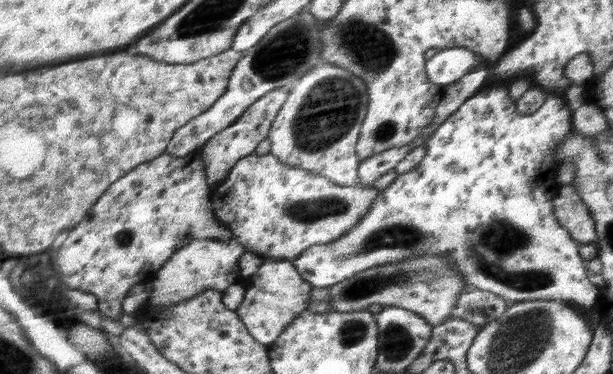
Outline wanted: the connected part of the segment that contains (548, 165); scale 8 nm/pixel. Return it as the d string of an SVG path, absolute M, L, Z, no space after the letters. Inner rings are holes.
M497 83L486 87L481 91L481 94L477 93L476 97L469 99L452 116L447 117L442 125L436 130L436 133L426 140L423 148L427 148L427 155L425 155L424 161L417 169L409 171L409 173L399 173L396 179L379 195L377 195L377 201L375 201L372 207L368 210L365 217L361 217L361 221L353 227L345 236L339 237L337 241L331 241L331 243L325 243L325 245L313 245L312 248L305 249L305 252L296 259L296 269L301 273L301 277L305 281L309 281L313 287L324 288L332 287L332 285L339 284L343 280L348 280L349 277L357 276L357 273L365 272L367 269L377 267L377 265L385 265L389 263L395 263L395 261L403 261L403 259L411 259L411 257L417 257L417 255L435 255L435 257L445 257L447 263L451 263L461 279L465 281L465 287L468 290L481 289L481 291L491 291L495 293L497 297L501 299L509 299L509 301L535 301L535 300L555 300L565 301L573 307L577 307L579 311L589 311L595 303L595 297L597 297L597 287L595 284L591 285L587 275L585 275L585 267L583 267L583 257L580 255L580 247L577 247L577 241L573 241L572 235L568 229L565 229L555 215L555 211L552 209L551 191L549 187L553 185L555 179L531 179L531 177L539 177L539 175L545 175L547 177L553 177L555 175L555 169L559 167L553 159L553 152L555 147L566 139L569 132L569 125L571 125L571 109L566 101L565 93L550 93L548 94L548 100L544 105L529 117L517 117L517 121L513 121L513 99L509 97L509 85L504 83ZM525 181L529 183L535 183L535 189L525 189Z

